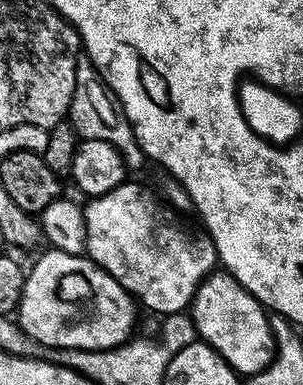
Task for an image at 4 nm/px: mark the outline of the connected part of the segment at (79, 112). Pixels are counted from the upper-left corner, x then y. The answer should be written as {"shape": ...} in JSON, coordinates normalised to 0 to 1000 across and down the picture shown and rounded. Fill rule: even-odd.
{"shape":[[[277,132],[251,151],[248,242],[234,257],[224,304],[261,358],[353,366],[363,377],[376,377],[432,447],[449,449],[449,442],[482,426],[475,392],[439,345],[436,322],[399,283],[393,260],[366,252],[304,156]]]}

